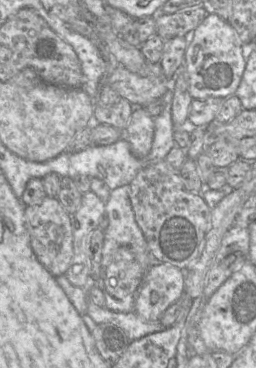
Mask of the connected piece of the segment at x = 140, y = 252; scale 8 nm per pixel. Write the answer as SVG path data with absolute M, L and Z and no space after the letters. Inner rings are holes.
M129 185L111 190L105 212L109 218L109 225L104 230L100 268L103 284L106 268L120 246L129 246L144 269L149 269L154 263L163 263L154 260L144 234L135 220Z

